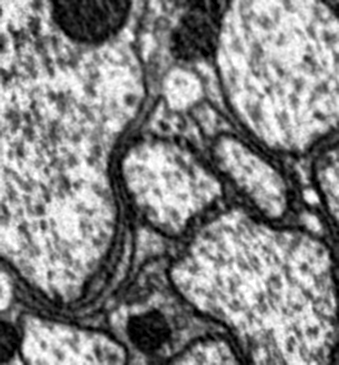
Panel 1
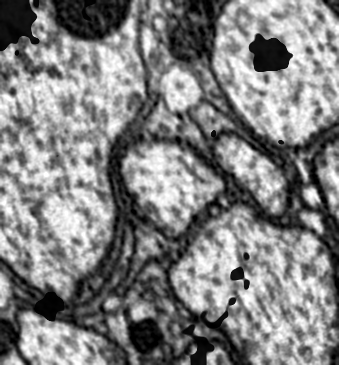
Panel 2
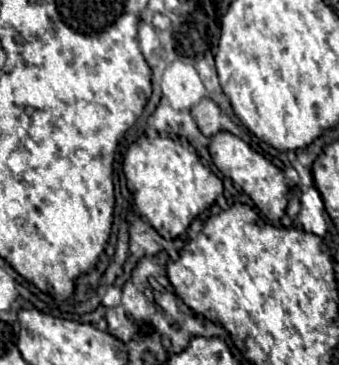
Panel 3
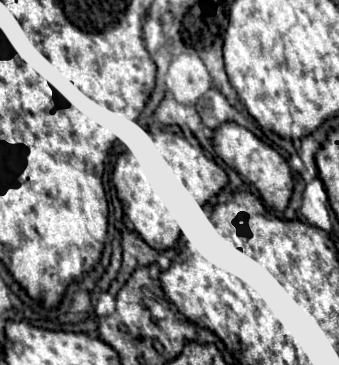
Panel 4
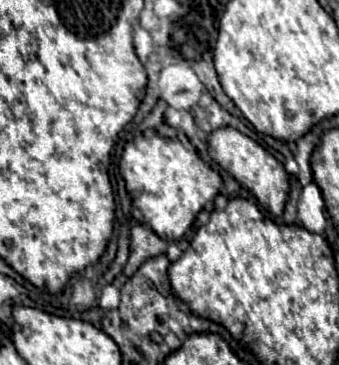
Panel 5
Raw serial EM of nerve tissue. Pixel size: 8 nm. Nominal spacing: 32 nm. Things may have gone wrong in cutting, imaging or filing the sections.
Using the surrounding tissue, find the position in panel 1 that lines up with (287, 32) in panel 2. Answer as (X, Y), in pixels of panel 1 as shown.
(286, 30)

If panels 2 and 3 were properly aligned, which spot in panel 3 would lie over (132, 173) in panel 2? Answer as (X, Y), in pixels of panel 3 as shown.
(135, 169)

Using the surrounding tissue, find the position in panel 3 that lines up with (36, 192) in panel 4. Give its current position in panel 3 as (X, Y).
(38, 190)

